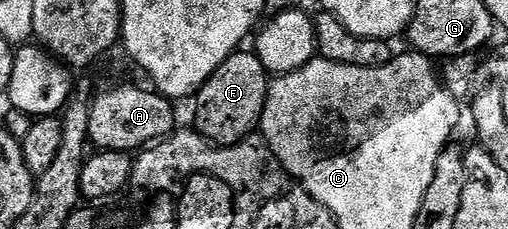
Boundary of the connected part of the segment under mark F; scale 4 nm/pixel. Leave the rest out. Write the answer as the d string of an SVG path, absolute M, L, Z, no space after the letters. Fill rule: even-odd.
M236 52L213 72L213 76L194 95L195 122L200 134L216 146L238 146L243 138L260 125L267 103L269 75L254 52Z

